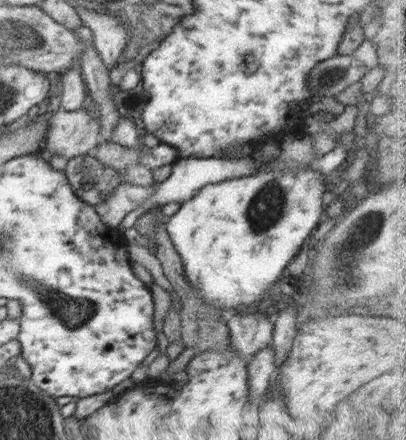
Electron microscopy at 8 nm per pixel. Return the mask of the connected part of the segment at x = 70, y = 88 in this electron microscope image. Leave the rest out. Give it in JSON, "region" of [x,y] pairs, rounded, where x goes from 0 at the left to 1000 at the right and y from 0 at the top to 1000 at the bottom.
{"region":[[[185,141],[160,168],[155,164],[150,186],[155,209],[145,220],[145,243],[160,252],[202,248],[219,239],[212,186],[202,170],[197,141]]]}

